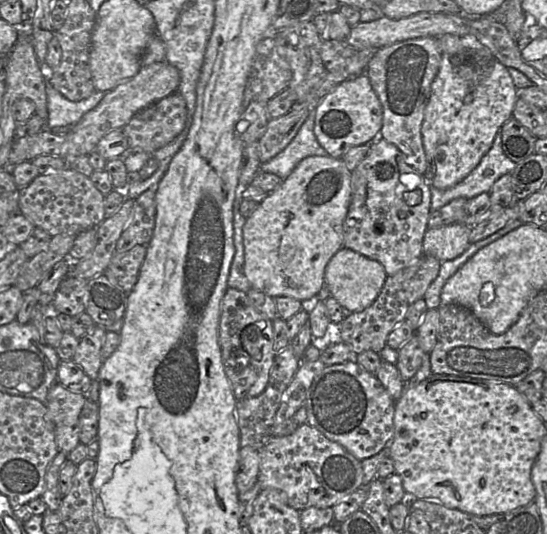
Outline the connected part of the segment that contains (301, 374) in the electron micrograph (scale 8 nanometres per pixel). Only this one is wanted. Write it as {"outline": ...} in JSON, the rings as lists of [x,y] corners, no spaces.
{"outline":[[[320,359],[313,362],[301,362],[291,383],[282,394],[272,426],[273,436],[284,436],[282,431],[287,422],[293,419],[301,406],[305,405],[312,382],[324,367],[326,365]]]}

